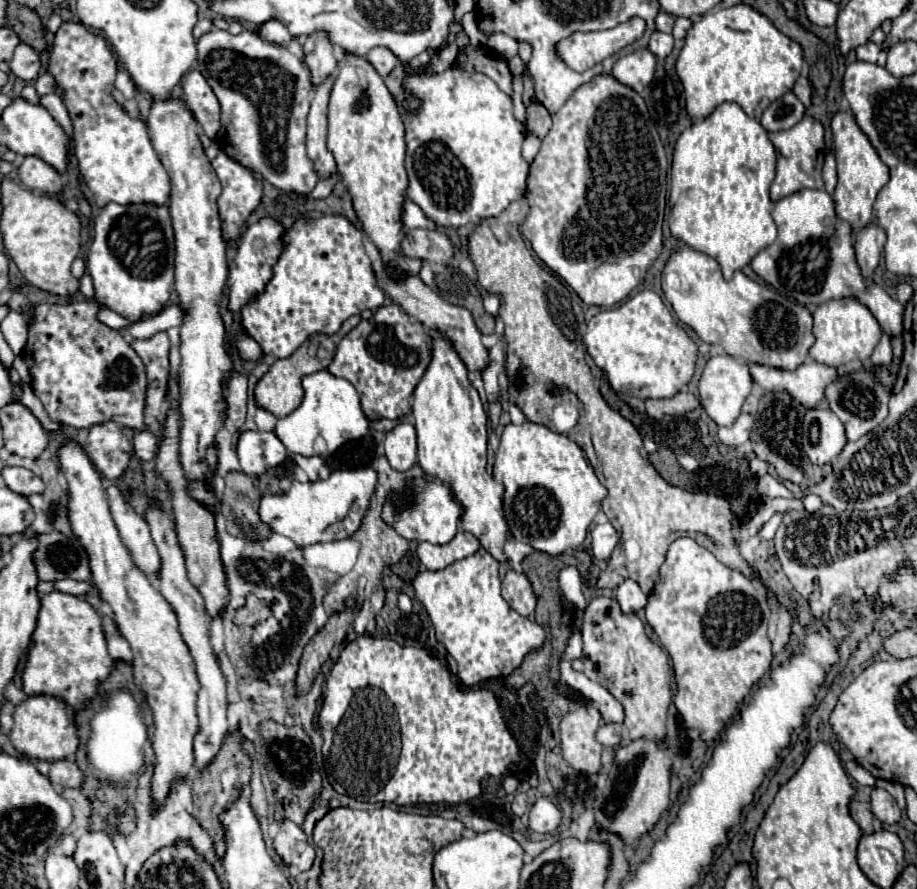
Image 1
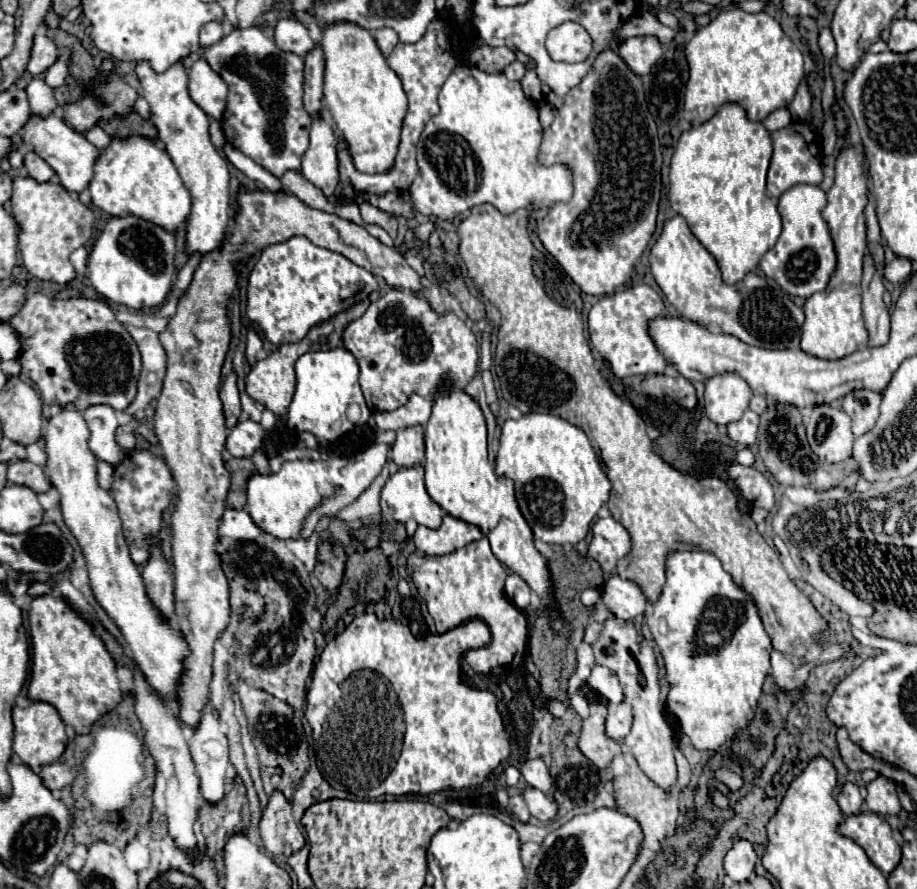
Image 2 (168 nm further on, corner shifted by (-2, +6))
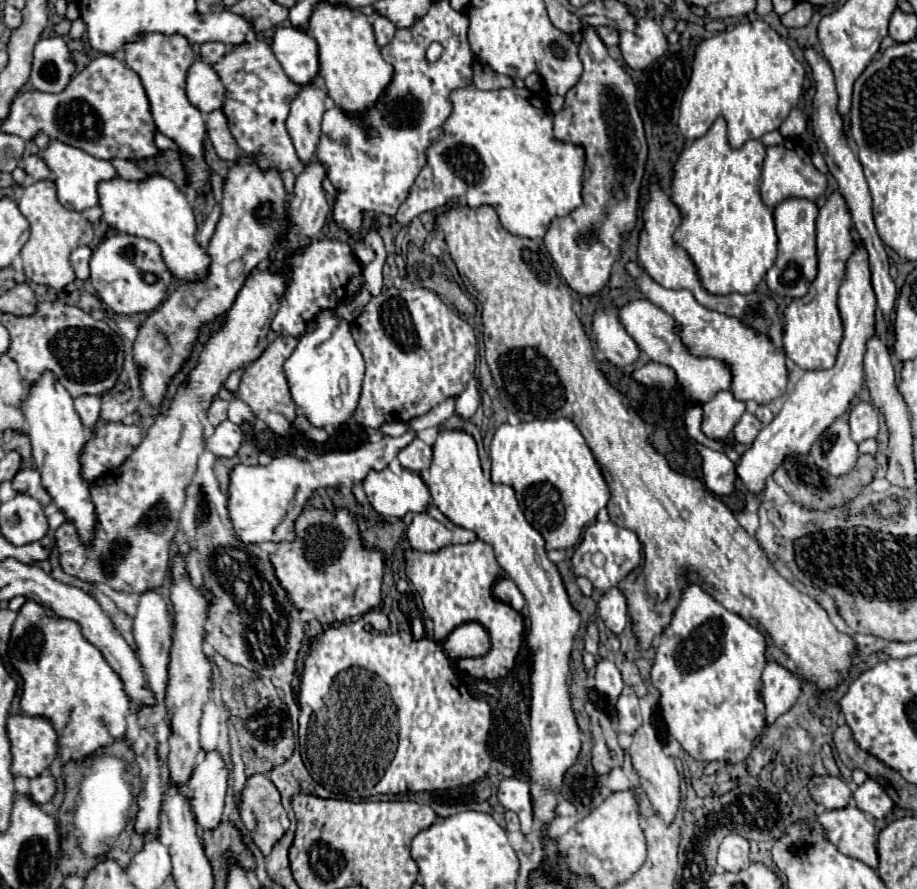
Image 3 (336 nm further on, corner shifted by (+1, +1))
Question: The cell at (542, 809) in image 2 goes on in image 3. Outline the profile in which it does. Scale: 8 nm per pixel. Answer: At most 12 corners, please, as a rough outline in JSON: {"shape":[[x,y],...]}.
{"shape":[[517,777],[501,779],[497,799],[507,811],[515,811],[521,833],[533,827],[529,783]]}

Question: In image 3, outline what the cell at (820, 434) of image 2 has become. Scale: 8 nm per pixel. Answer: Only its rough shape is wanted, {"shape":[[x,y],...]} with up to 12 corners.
{"shape":[[837,419],[813,445],[815,465],[835,477],[857,459],[849,423]]}

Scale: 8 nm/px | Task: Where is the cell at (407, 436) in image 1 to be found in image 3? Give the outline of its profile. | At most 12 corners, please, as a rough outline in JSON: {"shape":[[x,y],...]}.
{"shape":[[421,439],[399,451],[401,465],[415,473],[427,471],[433,457]]}

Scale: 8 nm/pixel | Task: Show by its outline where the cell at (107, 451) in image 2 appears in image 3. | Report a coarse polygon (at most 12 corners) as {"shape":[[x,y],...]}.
{"shape":[[93,395],[75,399],[83,425],[93,429],[99,419],[101,399]]}

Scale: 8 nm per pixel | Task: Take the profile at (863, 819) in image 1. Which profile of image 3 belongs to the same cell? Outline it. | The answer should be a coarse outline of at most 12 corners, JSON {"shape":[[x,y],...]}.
{"shape":[[815,775],[807,783],[825,809],[843,809],[851,799],[845,781]]}

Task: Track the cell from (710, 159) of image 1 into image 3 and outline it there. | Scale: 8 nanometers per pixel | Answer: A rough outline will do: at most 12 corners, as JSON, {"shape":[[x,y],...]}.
{"shape":[[717,119],[673,175],[673,239],[711,295],[749,295],[777,257],[761,141]]}

